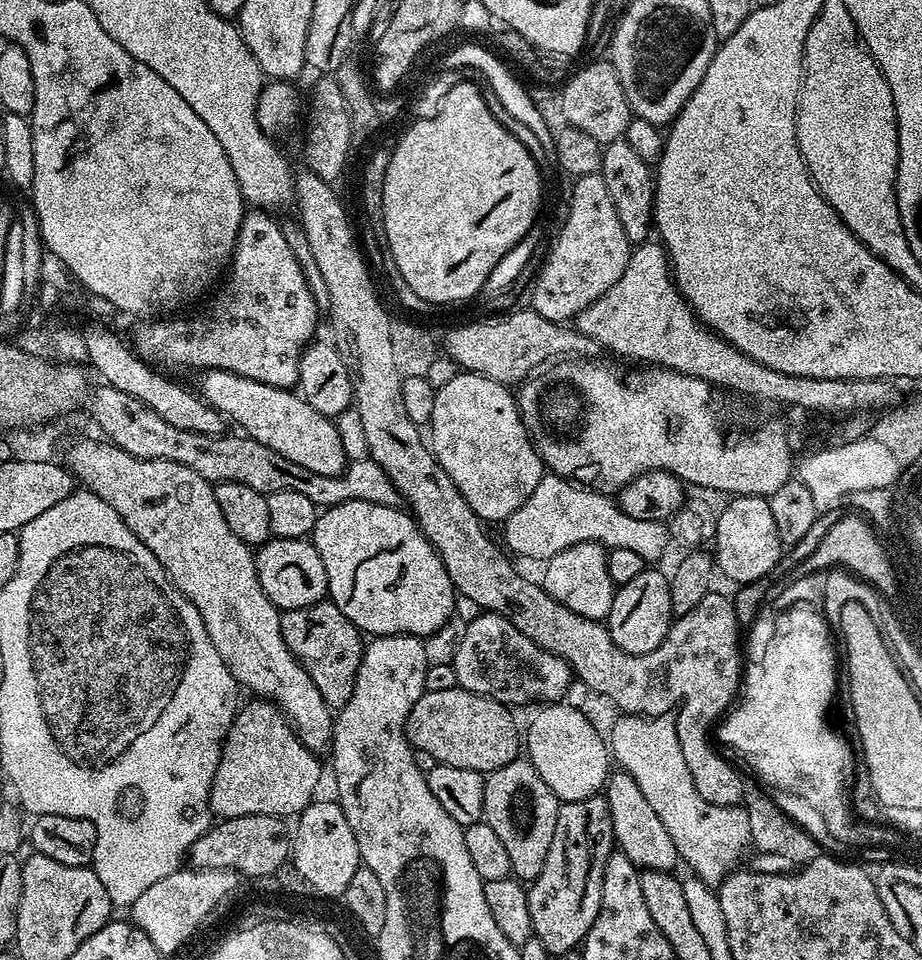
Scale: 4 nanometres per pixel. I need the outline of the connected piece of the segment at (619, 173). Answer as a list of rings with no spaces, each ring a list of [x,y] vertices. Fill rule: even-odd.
[[[623,138],[603,145],[604,153],[600,163],[600,176],[606,182],[606,190],[614,202],[614,210],[618,210],[618,222],[622,222],[622,230],[626,230],[629,245],[645,243],[648,235],[654,232],[656,215],[656,181],[653,165],[639,157],[634,146]]]

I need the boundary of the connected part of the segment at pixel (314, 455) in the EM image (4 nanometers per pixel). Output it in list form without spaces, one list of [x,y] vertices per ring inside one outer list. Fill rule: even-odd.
[[[217,368],[207,369],[201,376],[204,377],[198,387],[199,395],[231,423],[233,420],[243,435],[254,442],[262,442],[262,446],[270,446],[270,450],[282,454],[282,458],[290,458],[290,462],[303,466],[305,470],[314,470],[314,474],[337,476],[344,472],[349,459],[342,450],[342,438],[335,423],[329,417],[318,414],[318,410],[314,410],[303,396]]]

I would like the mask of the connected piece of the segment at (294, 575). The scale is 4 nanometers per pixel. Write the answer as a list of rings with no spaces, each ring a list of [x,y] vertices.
[[[270,538],[265,544],[259,545],[254,552],[256,558],[256,573],[258,582],[270,598],[270,602],[275,608],[287,610],[289,608],[309,608],[320,603],[321,600],[328,596],[328,575],[326,566],[322,566],[322,558],[318,554],[315,544],[311,539],[302,540],[277,540]]]

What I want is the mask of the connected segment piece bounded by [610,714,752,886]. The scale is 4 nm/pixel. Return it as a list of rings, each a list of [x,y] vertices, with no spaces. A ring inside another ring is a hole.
[[[627,714],[619,717],[621,720],[612,728],[612,740],[610,736],[610,756],[613,761],[616,760],[619,767],[642,790],[646,802],[654,809],[654,814],[658,814],[662,826],[674,838],[677,857],[684,860],[692,867],[692,872],[704,884],[719,885],[721,880],[729,876],[731,872],[737,871],[740,859],[745,859],[746,851],[752,843],[750,834],[750,823],[743,807],[731,804],[730,806],[718,806],[706,802],[702,794],[694,786],[694,778],[690,774],[690,766],[686,766],[686,758],[680,749],[680,739],[676,733],[677,721],[671,715],[662,716],[630,716]]]

